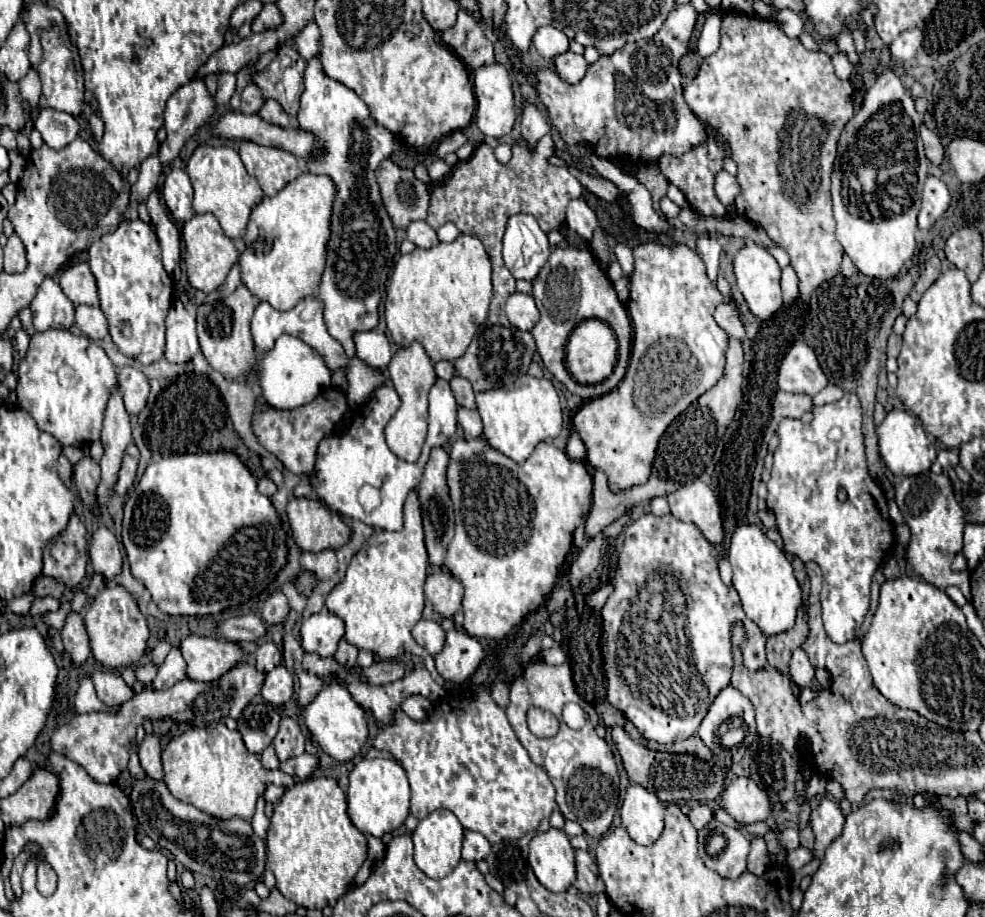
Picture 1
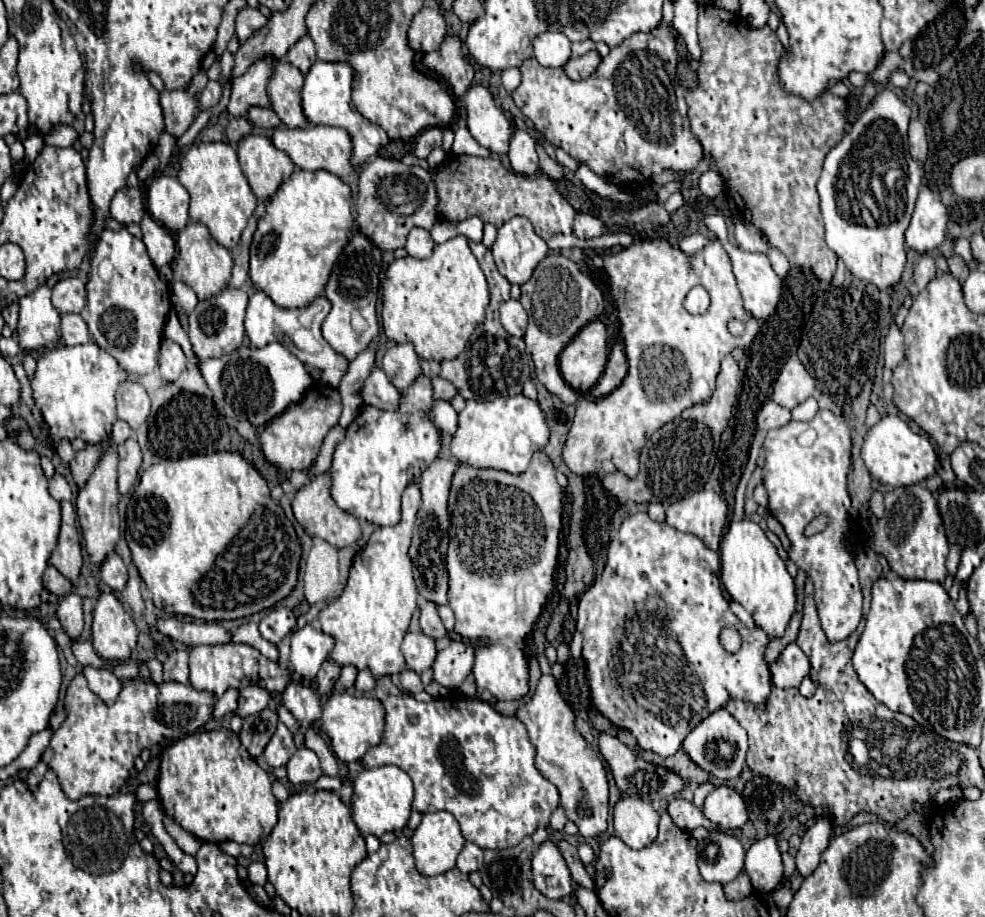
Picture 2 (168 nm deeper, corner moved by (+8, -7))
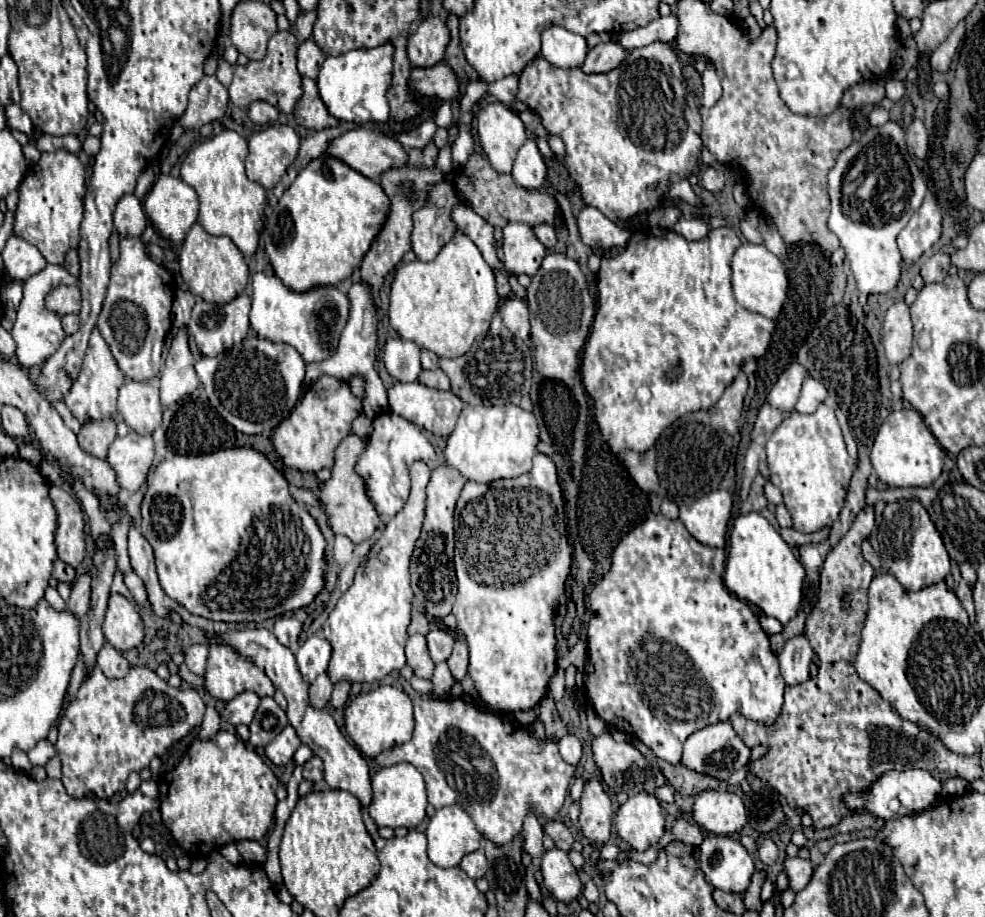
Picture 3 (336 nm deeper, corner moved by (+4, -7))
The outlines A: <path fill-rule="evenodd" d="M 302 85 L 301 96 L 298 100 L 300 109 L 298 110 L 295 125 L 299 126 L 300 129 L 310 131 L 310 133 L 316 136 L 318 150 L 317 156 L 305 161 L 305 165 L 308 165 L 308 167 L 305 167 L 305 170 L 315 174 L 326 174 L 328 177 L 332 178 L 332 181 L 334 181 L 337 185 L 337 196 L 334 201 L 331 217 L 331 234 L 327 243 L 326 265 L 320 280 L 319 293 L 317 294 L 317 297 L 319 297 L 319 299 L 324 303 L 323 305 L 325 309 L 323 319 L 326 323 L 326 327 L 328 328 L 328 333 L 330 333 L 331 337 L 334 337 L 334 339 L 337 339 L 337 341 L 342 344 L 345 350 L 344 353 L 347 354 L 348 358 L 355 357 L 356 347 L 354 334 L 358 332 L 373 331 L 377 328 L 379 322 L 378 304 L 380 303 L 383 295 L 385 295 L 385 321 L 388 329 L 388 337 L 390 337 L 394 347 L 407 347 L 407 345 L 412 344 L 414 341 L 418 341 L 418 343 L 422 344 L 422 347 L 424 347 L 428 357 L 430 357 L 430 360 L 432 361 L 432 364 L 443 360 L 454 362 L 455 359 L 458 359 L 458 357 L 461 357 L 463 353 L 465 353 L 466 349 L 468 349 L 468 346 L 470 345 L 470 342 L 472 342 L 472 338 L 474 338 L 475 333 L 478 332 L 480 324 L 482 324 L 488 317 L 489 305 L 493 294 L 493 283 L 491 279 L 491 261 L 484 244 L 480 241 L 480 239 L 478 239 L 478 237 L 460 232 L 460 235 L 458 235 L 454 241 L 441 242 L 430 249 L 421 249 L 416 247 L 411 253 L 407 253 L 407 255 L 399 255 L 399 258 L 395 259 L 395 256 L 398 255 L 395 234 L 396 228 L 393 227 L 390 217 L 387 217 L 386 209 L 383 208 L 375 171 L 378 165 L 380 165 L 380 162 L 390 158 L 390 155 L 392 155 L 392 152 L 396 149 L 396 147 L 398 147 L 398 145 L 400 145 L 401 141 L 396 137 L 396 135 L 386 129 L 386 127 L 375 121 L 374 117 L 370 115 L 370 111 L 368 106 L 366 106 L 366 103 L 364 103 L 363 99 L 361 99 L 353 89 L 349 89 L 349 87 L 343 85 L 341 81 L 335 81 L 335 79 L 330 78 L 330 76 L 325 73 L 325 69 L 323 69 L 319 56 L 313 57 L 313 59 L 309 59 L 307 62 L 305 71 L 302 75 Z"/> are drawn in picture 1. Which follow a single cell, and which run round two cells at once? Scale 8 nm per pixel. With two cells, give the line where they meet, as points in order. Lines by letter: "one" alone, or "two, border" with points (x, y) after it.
A: two, border (396, 259), (393, 262), (384, 288), (385, 294)

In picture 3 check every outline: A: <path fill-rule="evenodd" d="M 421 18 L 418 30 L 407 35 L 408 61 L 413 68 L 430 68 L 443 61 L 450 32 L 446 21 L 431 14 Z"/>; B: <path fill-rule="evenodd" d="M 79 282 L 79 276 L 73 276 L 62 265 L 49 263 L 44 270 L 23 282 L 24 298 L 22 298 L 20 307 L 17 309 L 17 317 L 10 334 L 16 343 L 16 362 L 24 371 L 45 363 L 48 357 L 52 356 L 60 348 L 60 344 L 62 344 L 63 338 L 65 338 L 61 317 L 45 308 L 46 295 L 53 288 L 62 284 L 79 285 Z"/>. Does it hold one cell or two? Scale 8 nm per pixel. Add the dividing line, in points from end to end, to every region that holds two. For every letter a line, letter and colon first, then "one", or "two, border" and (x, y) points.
A: one
B: one

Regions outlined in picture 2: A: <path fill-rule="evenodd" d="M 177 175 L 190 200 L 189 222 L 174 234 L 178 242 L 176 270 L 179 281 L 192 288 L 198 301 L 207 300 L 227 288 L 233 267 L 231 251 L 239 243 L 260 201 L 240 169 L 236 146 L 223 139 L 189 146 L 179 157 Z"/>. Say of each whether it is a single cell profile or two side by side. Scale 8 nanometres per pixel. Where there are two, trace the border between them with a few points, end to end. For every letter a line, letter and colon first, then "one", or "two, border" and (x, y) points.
A: two, border (189, 221), (202, 223), (221, 245), (231, 250)

